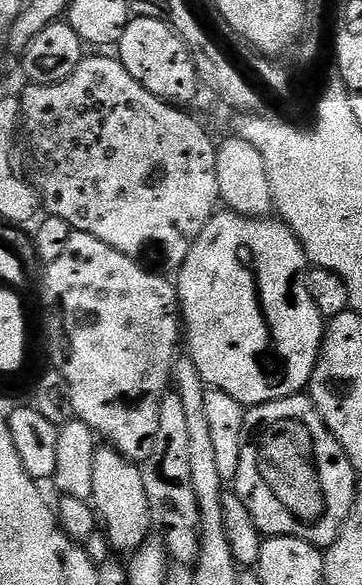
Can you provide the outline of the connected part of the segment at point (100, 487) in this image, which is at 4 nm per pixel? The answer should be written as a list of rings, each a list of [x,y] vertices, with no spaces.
[[[110,445],[100,446],[93,457],[93,493],[90,502],[105,528],[112,552],[134,553],[152,534],[153,520],[149,497],[145,497],[145,481],[140,464],[132,463]]]

